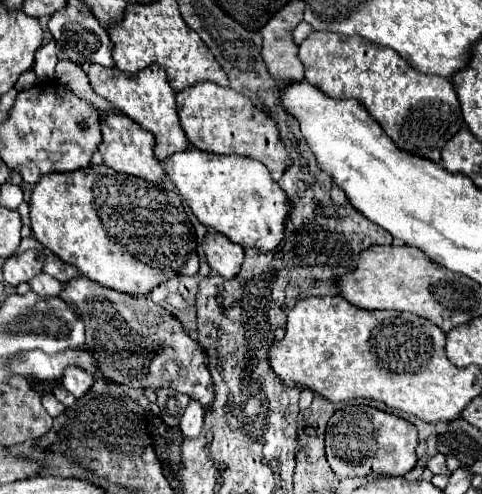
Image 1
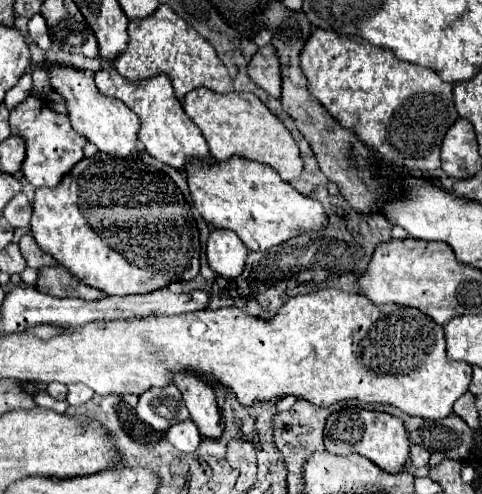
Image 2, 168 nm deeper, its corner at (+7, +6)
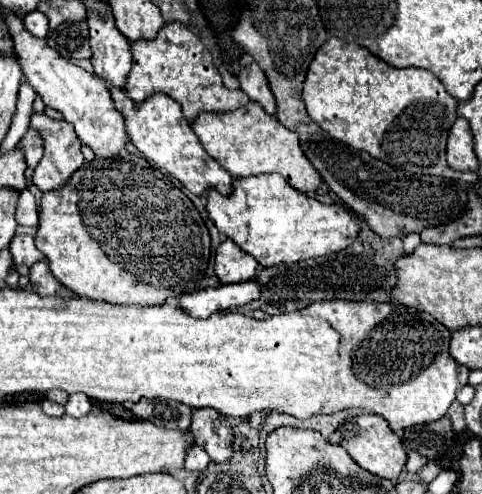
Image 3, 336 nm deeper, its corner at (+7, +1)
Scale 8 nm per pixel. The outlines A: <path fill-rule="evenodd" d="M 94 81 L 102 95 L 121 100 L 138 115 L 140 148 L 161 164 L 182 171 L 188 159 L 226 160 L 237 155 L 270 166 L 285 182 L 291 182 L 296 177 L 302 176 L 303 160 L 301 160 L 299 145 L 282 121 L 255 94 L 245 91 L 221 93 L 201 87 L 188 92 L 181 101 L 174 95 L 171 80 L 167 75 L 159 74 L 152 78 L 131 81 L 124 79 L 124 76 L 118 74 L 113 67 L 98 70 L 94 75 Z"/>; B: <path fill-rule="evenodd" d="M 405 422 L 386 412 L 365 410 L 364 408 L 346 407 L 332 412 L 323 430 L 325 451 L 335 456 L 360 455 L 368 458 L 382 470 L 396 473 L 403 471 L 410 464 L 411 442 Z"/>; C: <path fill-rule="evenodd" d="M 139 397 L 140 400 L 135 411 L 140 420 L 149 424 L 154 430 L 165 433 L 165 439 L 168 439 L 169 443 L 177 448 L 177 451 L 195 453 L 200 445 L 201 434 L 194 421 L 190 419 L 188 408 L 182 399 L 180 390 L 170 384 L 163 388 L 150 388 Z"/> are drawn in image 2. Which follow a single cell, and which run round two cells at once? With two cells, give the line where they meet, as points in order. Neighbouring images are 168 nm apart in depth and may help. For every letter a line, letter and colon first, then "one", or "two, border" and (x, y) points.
A: two, border (181, 101), (181, 108), (197, 125), (207, 144), (211, 158)
B: one
C: two, border (189, 419), (181, 419), (165, 432)

